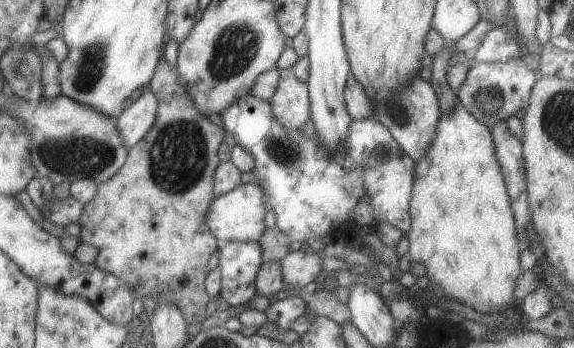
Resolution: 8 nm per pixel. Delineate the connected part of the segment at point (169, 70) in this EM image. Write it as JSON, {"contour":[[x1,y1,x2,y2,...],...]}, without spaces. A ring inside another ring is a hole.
{"contour":[[163,57,158,60,148,87,157,99,157,112,153,126,132,147,129,147,126,159,120,166,120,169,110,179,97,184,94,197,89,202,83,204,80,217,78,218,78,224,81,227,78,241,79,243,87,243,88,245,92,245,92,247,96,247,98,255,94,261,94,265,134,286,135,293,133,296,135,299,150,296,155,301,158,299,164,300,166,303,176,306,184,316,184,321,187,325,193,326,201,324,206,319,204,313,206,313,206,303,210,299,210,296,204,289,205,277,207,276,206,264,208,263,208,259,210,259,210,255,216,251,220,244,214,237,214,234,208,229,205,223,205,215,209,210,209,204,216,197,213,192,213,175,216,166,220,163,217,151,219,145,223,142,224,131,221,127,212,124,208,120,208,117,203,116,195,108,191,95,180,81,177,69,175,66,170,65]]}

